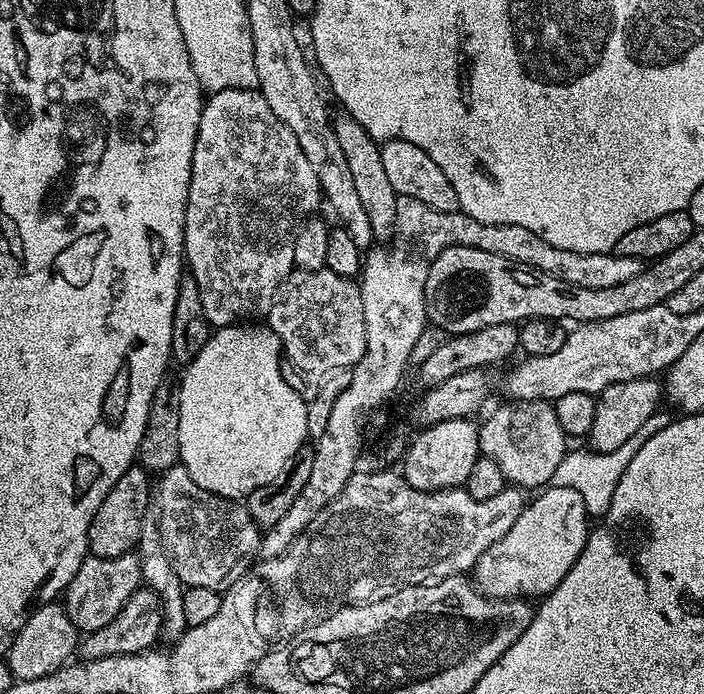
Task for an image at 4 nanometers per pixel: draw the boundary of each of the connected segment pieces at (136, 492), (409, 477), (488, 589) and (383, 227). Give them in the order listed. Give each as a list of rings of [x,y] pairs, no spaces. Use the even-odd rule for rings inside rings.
[[[133,466],[114,482],[110,494],[102,498],[102,506],[98,506],[98,514],[90,522],[88,531],[88,551],[98,558],[118,558],[122,554],[133,551],[139,545],[142,526],[150,516],[150,505],[154,500],[154,484],[150,474],[144,468]]]
[[[471,419],[443,420],[419,429],[412,445],[402,452],[402,475],[414,490],[440,492],[444,488],[458,488],[470,478],[470,469],[480,455],[480,430]]]
[[[550,486],[535,496],[509,533],[490,546],[473,568],[473,581],[484,595],[496,599],[542,598],[561,584],[580,557],[590,531],[580,493],[569,487]]]
[[[340,110],[337,113],[332,116],[334,134],[338,137],[338,146],[342,146],[342,154],[350,166],[350,174],[358,198],[366,210],[366,215],[370,217],[370,230],[377,241],[387,241],[396,226],[397,194],[394,186],[390,186],[390,178],[386,175],[386,169],[382,167],[380,144],[373,136],[366,134],[366,130],[362,130],[360,123],[349,112]]]

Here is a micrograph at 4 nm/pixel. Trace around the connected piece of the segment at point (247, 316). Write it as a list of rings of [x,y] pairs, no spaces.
[[[231,88],[211,93],[204,100],[204,108],[200,111],[198,134],[194,142],[188,201],[184,211],[184,258],[187,271],[192,274],[194,281],[198,284],[202,308],[213,329],[231,328],[233,324],[241,322],[259,321],[259,316],[260,319],[267,317],[272,309],[272,303],[276,301],[276,296],[280,293],[281,284],[294,271],[296,234],[300,231],[302,222],[307,221],[313,214],[319,213],[316,212],[319,208],[322,208],[322,197],[318,174],[314,174],[314,166],[310,166],[306,154],[302,154],[302,146],[298,146],[298,138],[294,138],[294,134],[290,134],[290,129],[282,126],[282,122],[278,122],[278,114],[270,110],[264,95],[259,90],[250,88]]]

